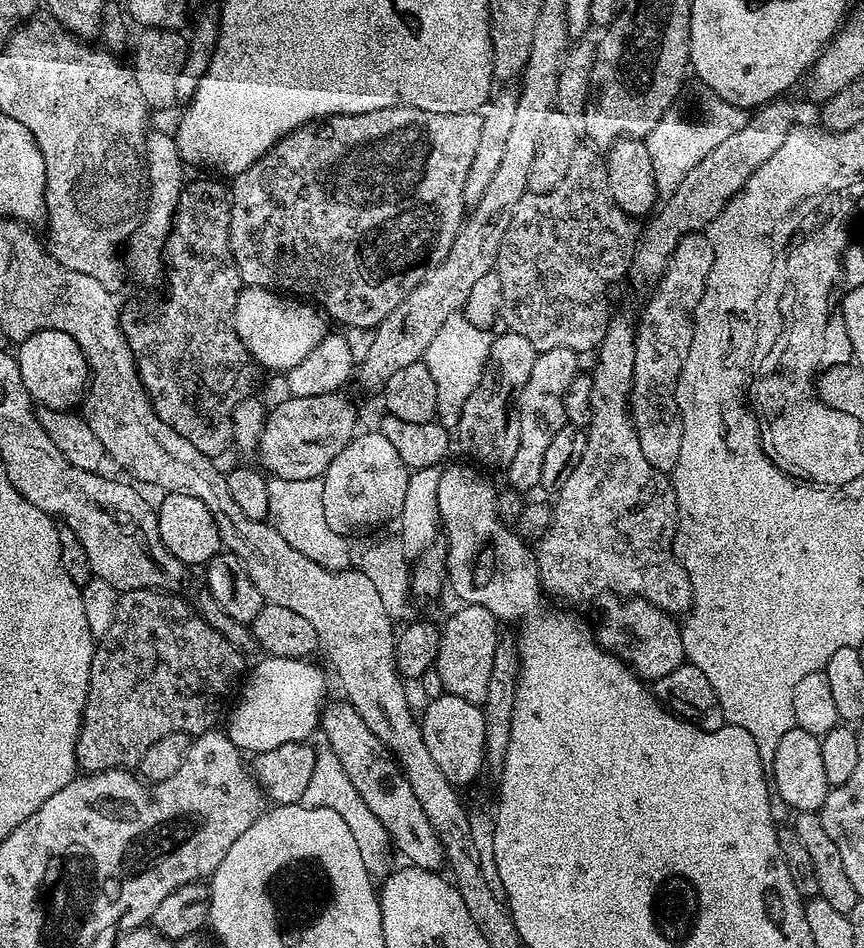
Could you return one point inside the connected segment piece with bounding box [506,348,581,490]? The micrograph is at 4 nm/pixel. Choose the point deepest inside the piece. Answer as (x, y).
(539, 412)

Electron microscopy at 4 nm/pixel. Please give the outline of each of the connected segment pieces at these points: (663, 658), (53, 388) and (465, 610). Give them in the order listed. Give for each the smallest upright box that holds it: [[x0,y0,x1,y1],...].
[[594,592,686,682],[15,330,90,410],[434,604,498,706]]

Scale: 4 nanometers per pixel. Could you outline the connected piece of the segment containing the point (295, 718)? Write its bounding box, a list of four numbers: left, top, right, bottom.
[224,655,326,754]

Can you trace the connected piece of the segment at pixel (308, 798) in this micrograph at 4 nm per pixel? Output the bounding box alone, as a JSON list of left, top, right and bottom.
[300,746,390,878]

